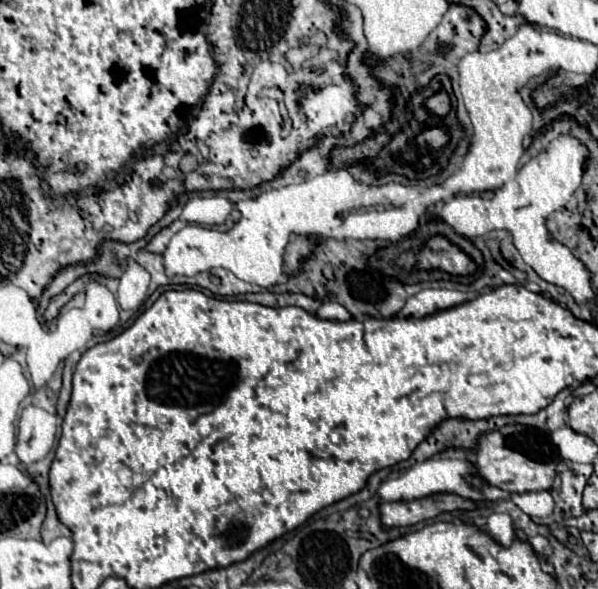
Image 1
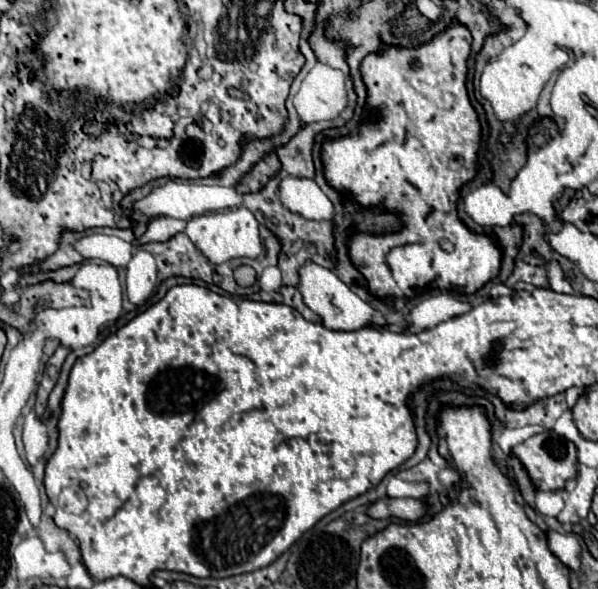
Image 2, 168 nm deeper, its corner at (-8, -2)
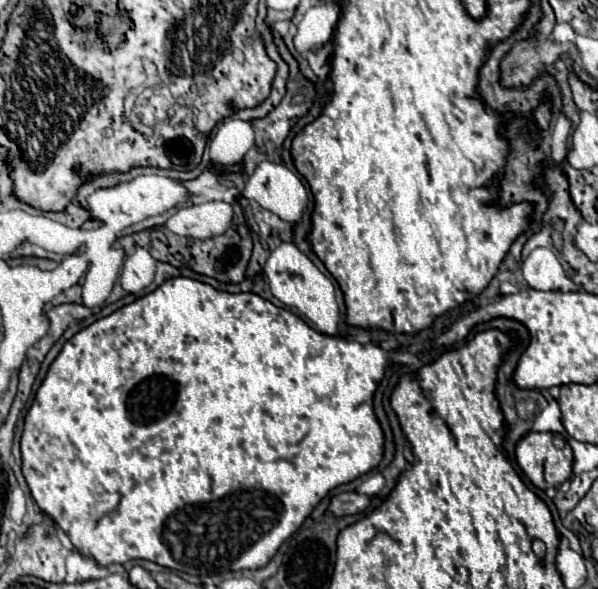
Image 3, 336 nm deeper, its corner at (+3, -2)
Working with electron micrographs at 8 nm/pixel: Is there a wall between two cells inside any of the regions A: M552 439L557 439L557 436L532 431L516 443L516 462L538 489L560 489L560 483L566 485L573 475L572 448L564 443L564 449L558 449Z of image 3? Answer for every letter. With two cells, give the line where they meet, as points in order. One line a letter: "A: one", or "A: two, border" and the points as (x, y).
A: one

